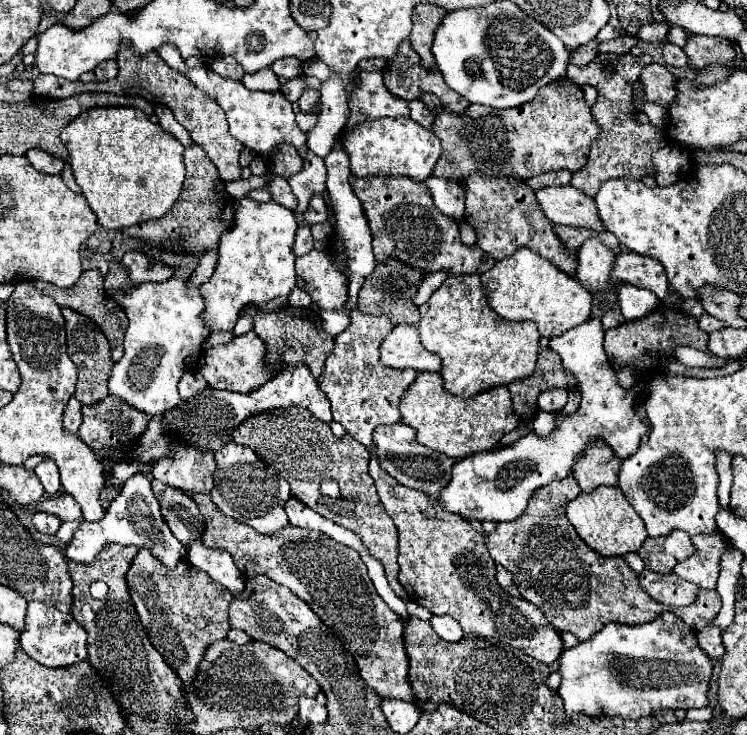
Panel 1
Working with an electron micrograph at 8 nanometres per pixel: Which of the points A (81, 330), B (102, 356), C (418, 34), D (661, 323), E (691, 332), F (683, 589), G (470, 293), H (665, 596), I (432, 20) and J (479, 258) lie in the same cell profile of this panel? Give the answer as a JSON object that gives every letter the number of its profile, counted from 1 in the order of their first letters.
{"A":1,"B":1,"C":2,"D":3,"E":3,"F":4,"G":5,"H":4,"I":2,"J":6}

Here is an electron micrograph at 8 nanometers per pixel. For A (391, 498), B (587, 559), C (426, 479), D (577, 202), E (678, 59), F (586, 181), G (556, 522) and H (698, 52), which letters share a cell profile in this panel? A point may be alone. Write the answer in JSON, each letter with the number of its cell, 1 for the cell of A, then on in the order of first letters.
{"A":1,"B":2,"C":3,"D":4,"E":5,"F":6,"G":2,"H":7}

